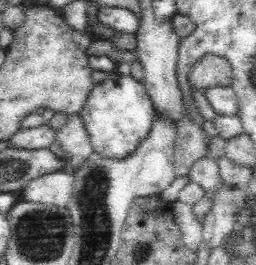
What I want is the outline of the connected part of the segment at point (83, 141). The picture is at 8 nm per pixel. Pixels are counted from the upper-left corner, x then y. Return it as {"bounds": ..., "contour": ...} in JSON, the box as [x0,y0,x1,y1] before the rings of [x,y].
{"bounds":[54,114,93,163],"contour":[[[69,114],[68,119],[64,127],[54,132],[55,144],[60,146],[55,149],[63,150],[74,163],[87,161],[93,151],[83,122],[77,114]]]}

